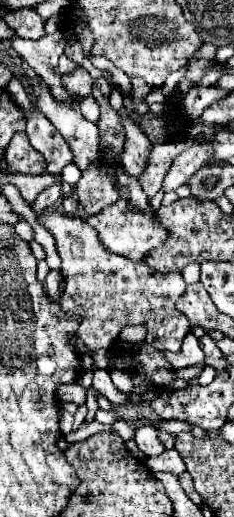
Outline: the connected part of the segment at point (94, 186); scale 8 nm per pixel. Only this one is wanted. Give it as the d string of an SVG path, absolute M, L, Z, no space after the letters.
M99 163L83 171L81 179L75 185L75 193L87 215L95 215L103 207L115 203L119 199L119 193L115 189L115 179L109 163Z

